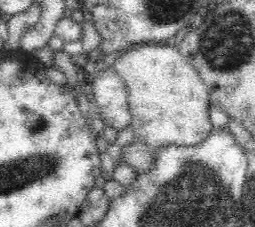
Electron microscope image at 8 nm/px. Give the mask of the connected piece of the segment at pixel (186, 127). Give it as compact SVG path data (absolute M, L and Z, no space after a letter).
M145 42L138 48L123 50L111 68L123 79L128 94L128 105L132 116L135 139L151 148L168 145L194 146L206 140L213 129L209 119L209 89L201 80L187 57L181 54L172 42Z

